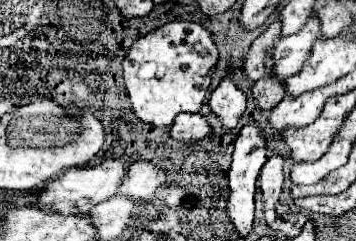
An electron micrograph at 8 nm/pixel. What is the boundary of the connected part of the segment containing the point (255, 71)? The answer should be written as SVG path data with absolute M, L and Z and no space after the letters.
M273 21L249 47L247 55L243 57L241 61L241 69L243 69L243 75L249 79L249 81L257 81L261 77L267 75L267 57L271 55L273 51L273 45L277 43L279 39L279 31L281 31L281 21Z

